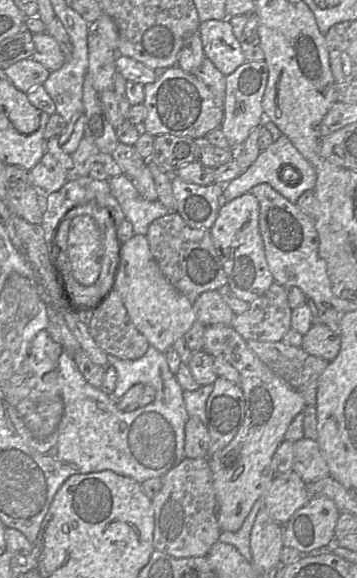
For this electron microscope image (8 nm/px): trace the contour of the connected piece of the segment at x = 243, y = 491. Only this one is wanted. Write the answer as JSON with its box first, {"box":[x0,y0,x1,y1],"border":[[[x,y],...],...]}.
{"box":[202,325,306,532],"border":[[[207,325],[202,350],[212,357],[223,358],[237,369],[245,400],[244,419],[235,437],[226,447],[207,456],[218,502],[219,526],[222,532],[235,532],[274,480],[272,457],[284,441],[289,425],[304,410],[306,403],[300,393],[258,358],[232,326]]]}

